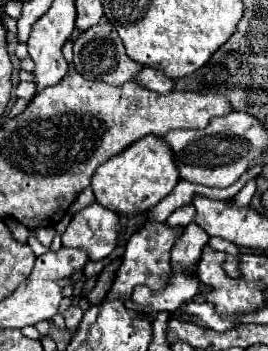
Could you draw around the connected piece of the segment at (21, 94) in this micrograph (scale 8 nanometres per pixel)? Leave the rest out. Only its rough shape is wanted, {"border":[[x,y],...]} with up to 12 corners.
{"border":[[19,82],[18,98],[30,101],[36,94],[34,82]]}

